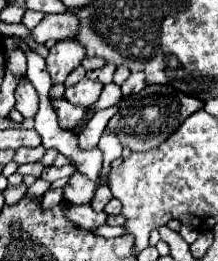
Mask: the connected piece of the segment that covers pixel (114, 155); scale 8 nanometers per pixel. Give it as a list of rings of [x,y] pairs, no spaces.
[[[104,130],[99,141],[98,147],[103,153],[103,165],[101,169],[100,182],[107,184],[111,171],[111,162],[122,156],[123,147],[114,133]]]

